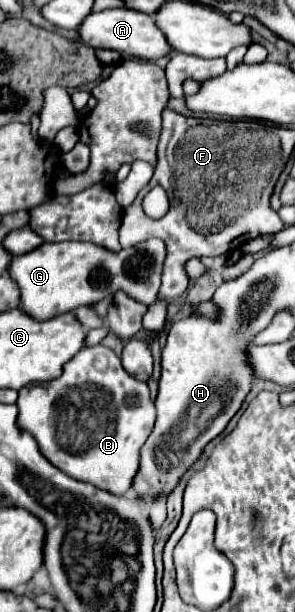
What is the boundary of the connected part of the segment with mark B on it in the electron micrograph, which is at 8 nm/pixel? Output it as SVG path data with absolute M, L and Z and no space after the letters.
M95 345L81 349L63 365L63 375L51 383L25 385L17 399L17 427L35 437L41 453L63 473L73 479L91 483L115 495L125 495L139 471L139 451L147 441L155 423L155 405L149 397L149 387L133 379L121 365L121 359L109 347Z

